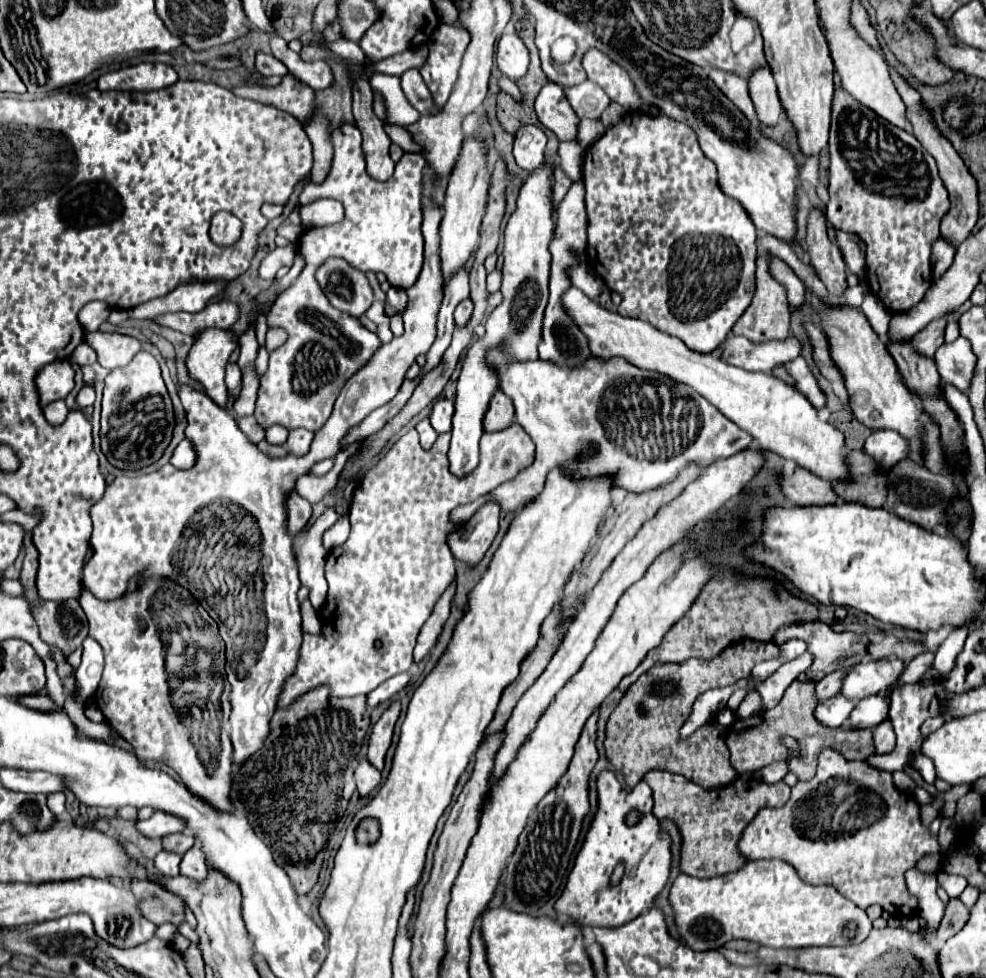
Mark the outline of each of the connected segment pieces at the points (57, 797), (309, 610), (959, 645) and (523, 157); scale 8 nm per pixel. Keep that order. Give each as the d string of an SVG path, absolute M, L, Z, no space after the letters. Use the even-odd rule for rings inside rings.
M63 793L47 795L47 805L55 817L61 817L65 813L65 795Z
M308 599L301 603L300 612L303 632L311 634L320 633L322 626L318 611L311 605Z
M959 627L955 631L951 631L951 635L941 643L941 647L935 653L935 663L933 667L941 673L947 675L953 667L955 667L955 659L959 657L959 653L963 651L963 643L965 643L965 635L967 635L967 627Z
M537 125L519 127L513 143L513 155L517 165L525 171L535 171L545 161L543 155L545 145L547 145L547 135L543 133L541 127Z

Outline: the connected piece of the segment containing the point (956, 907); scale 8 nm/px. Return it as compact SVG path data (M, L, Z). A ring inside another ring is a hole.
M951 901L945 909L945 917L935 933L935 939L933 939L933 947L935 949L941 949L941 945L953 937L957 931L963 929L965 921L969 921L969 909L961 903L961 901Z

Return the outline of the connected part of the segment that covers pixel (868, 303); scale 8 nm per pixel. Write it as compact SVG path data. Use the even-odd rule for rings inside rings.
M867 293L867 296L865 296L861 310L879 339L881 341L888 341L887 332L892 313L885 305L879 304L879 299L876 296L871 296L870 293Z

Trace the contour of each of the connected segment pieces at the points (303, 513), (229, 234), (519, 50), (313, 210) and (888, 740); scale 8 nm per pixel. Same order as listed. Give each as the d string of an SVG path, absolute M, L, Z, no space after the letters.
M291 493L287 501L287 513L289 513L287 527L293 535L297 535L303 531L303 527L311 519L311 503L303 499L299 493Z
M215 213L209 235L217 245L229 247L241 237L241 221L233 213Z
M517 33L501 35L497 43L497 65L503 75L511 79L519 79L527 73L529 51Z
M317 199L301 207L301 217L305 223L331 225L343 219L343 205L335 199Z
M889 719L883 721L881 725L875 727L873 731L873 739L875 739L875 747L877 747L877 753L891 753L893 751L893 745L895 745L895 737L893 737L893 727L889 725Z

